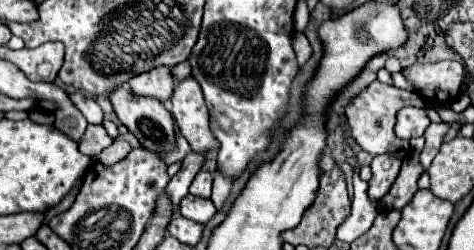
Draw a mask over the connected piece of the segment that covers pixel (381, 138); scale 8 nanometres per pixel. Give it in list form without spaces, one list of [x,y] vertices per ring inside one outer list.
[[[379,80],[371,82],[367,88],[363,88],[347,106],[345,106],[345,114],[349,118],[351,124],[351,134],[355,138],[355,142],[369,154],[377,156],[377,154],[395,154],[399,156],[401,152],[407,156],[409,154],[409,142],[401,140],[395,136],[393,126],[395,126],[395,114],[403,108],[403,106],[425,106],[425,100],[419,98],[419,94],[409,92],[409,90],[401,90],[397,86],[391,84],[383,84]]]

